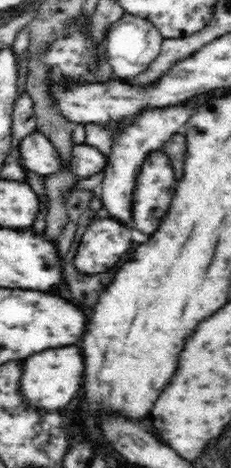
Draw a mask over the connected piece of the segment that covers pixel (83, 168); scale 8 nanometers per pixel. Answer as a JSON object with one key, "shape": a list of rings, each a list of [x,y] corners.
{"shape":[[[74,145],[68,162],[71,172],[79,179],[87,179],[105,172],[107,157],[89,145]]]}

